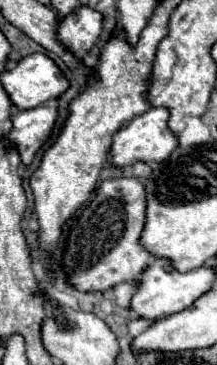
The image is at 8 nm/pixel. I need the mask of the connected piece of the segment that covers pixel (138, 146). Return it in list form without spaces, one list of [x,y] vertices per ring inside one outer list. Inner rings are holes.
[[[153,107],[143,115],[137,115],[125,129],[117,131],[111,147],[111,163],[117,167],[127,167],[137,161],[165,161],[171,151],[179,145],[177,135],[169,129],[169,111],[167,107]]]

